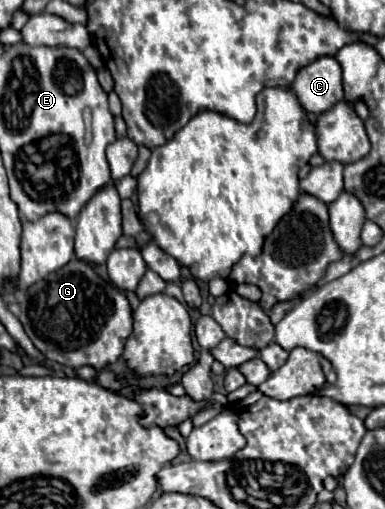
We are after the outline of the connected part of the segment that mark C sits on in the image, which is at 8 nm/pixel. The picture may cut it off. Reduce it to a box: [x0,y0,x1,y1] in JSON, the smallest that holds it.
[291,56,343,114]

